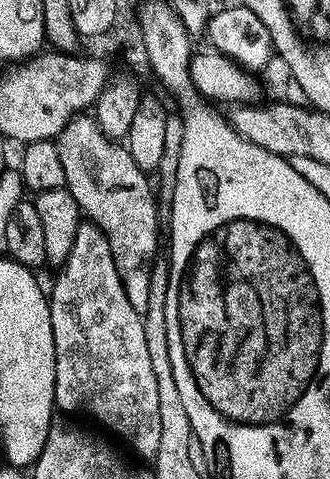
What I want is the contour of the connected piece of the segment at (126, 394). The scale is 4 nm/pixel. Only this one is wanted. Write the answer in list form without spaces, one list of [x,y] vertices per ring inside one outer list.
[[[82,223],[74,235],[74,247],[70,247],[70,255],[63,265],[59,266],[56,282],[52,285],[52,293],[48,297],[50,307],[50,323],[54,331],[54,399],[55,408],[64,413],[85,413],[88,417],[93,417],[100,425],[105,425],[116,437],[121,437],[144,463],[155,462],[158,455],[158,443],[162,439],[162,419],[158,415],[158,383],[154,379],[154,366],[150,363],[150,351],[146,347],[146,331],[144,330],[144,318],[141,314],[130,307],[130,299],[127,292],[122,287],[122,279],[116,270],[114,263],[114,245],[109,234],[105,233],[99,225],[95,223]]]

